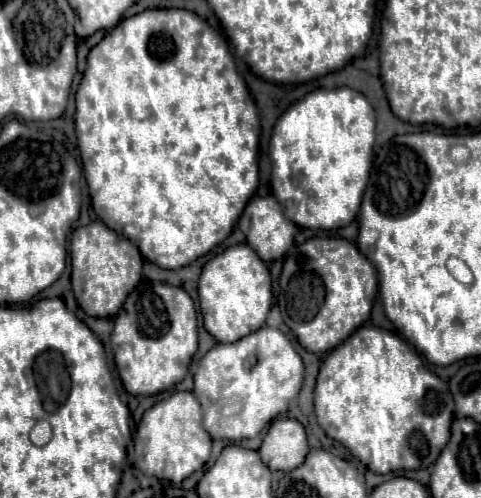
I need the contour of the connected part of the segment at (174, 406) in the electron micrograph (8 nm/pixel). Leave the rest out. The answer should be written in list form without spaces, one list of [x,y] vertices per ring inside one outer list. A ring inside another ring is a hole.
[[[174,392],[170,398],[148,408],[138,424],[134,446],[138,458],[136,468],[146,476],[182,482],[192,472],[200,470],[210,458],[212,438],[202,426],[202,406],[196,396],[192,392]]]

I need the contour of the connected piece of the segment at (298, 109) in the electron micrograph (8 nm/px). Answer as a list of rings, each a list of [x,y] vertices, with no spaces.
[[[350,88],[314,90],[286,112],[270,140],[272,194],[282,202],[286,218],[320,230],[338,230],[356,218],[368,184],[374,128],[372,106]]]

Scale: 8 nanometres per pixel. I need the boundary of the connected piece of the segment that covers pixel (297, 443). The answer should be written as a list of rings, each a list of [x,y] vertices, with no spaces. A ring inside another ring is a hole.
[[[296,418],[274,420],[258,452],[262,462],[266,462],[270,470],[290,472],[298,468],[308,454],[308,440],[304,426]]]

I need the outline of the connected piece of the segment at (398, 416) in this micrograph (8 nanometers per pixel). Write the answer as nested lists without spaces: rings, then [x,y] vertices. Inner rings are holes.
[[[362,326],[322,362],[314,388],[314,410],[320,428],[330,438],[344,444],[368,470],[388,474],[394,470],[432,468],[438,450],[442,450],[446,438],[450,438],[454,400],[450,398],[448,384],[432,374],[404,340],[376,326]]]

